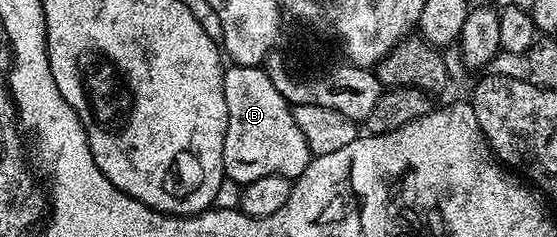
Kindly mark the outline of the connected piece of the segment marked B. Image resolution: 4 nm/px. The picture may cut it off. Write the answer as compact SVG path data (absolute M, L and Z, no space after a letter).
M226 66L223 97L227 101L227 137L223 141L225 178L234 179L238 185L259 181L259 177L268 175L281 175L284 179L296 181L303 173L303 169L307 169L311 158L307 137L303 137L303 129L299 129L295 121L293 107L285 100L283 93L279 93L279 89L271 85L271 77L267 77L264 66Z

